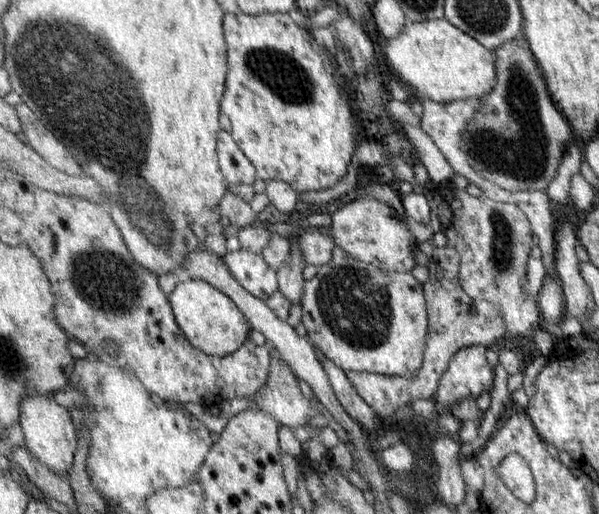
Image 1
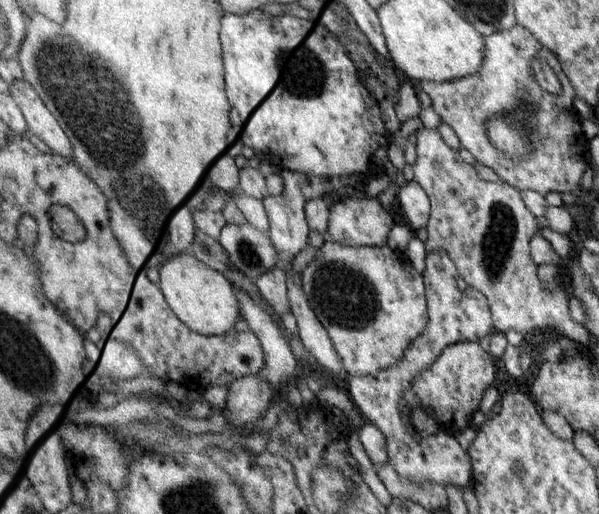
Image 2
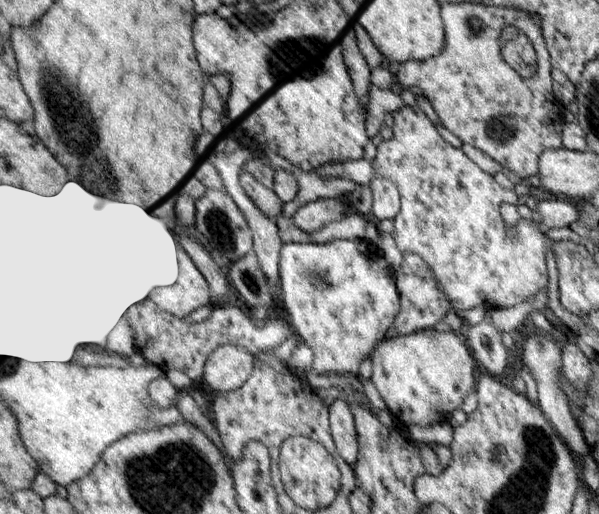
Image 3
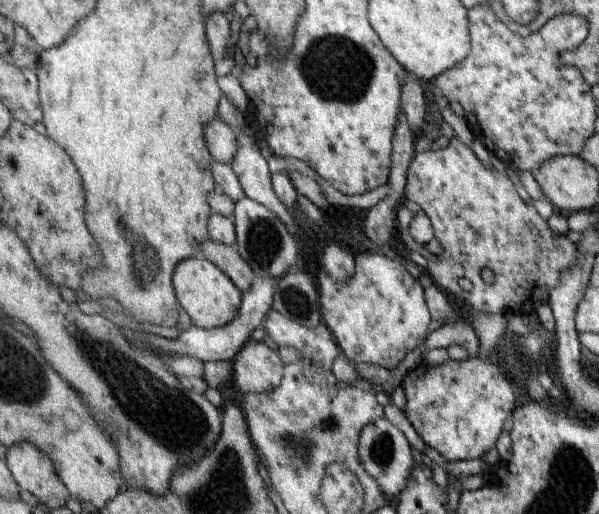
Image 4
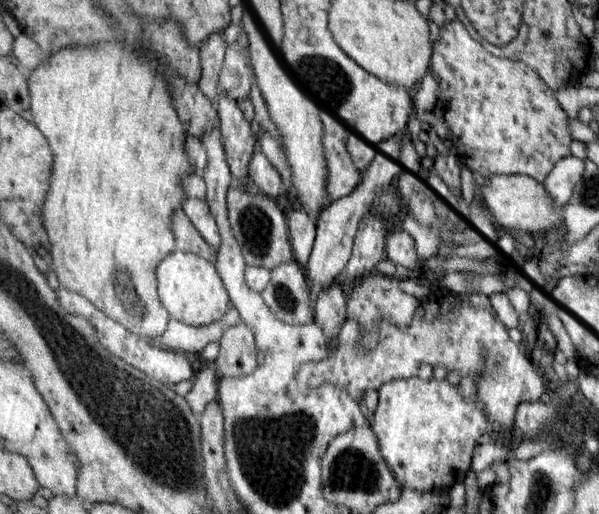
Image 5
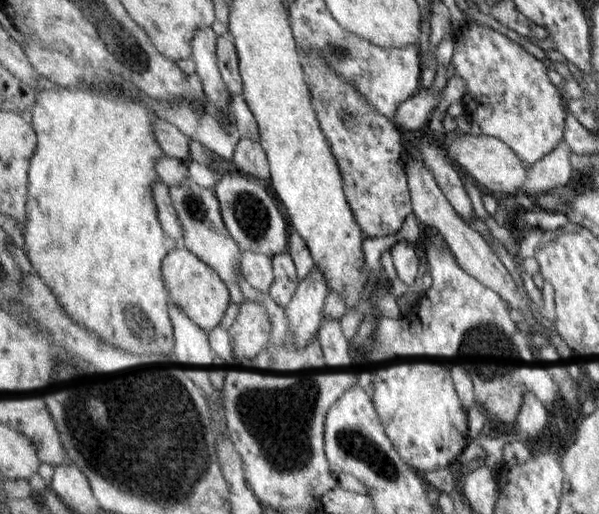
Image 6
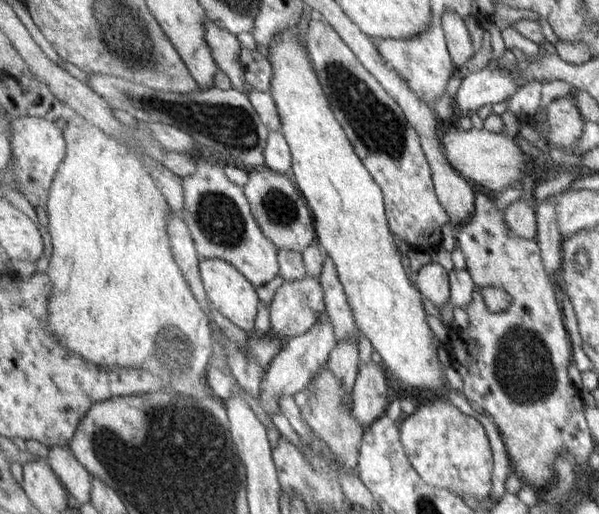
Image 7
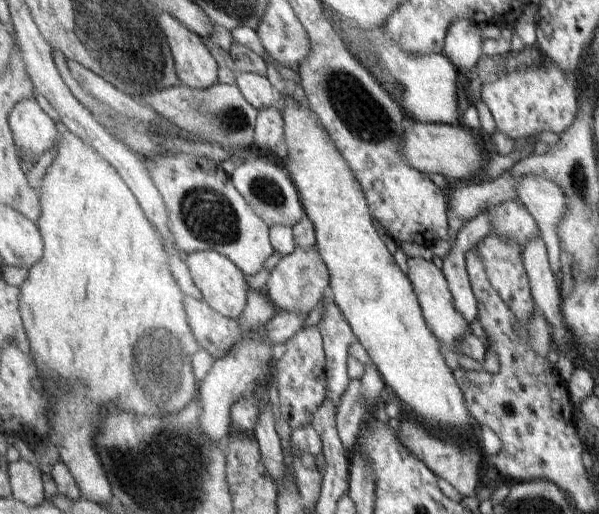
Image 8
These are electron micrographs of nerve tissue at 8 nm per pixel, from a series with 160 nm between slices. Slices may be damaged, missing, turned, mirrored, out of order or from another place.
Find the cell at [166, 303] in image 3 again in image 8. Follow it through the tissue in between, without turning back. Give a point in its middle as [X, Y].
[225, 286]

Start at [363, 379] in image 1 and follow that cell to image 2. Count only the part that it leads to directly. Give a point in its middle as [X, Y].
[457, 313]

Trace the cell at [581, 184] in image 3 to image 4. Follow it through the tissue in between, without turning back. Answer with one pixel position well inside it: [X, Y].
[572, 183]

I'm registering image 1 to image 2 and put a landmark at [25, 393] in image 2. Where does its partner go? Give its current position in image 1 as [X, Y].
[14, 399]

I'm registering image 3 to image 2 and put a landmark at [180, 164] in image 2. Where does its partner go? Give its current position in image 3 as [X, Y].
[151, 150]

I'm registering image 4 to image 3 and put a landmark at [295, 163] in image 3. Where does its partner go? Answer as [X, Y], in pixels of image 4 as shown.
[331, 186]

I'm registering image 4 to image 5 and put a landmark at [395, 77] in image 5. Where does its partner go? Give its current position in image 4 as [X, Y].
[419, 57]

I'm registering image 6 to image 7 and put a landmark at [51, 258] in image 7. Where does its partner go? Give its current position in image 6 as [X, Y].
[21, 249]

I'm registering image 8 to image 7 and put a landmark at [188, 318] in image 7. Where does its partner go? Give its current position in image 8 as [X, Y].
[177, 311]

